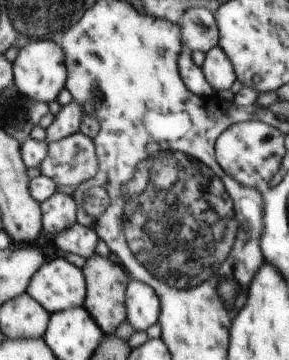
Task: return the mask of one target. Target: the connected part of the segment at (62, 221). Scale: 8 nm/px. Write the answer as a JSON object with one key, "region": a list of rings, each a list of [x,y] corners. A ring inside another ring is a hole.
{"region":[[[55,192],[42,204],[43,229],[57,236],[76,223],[76,201],[71,195]]]}

